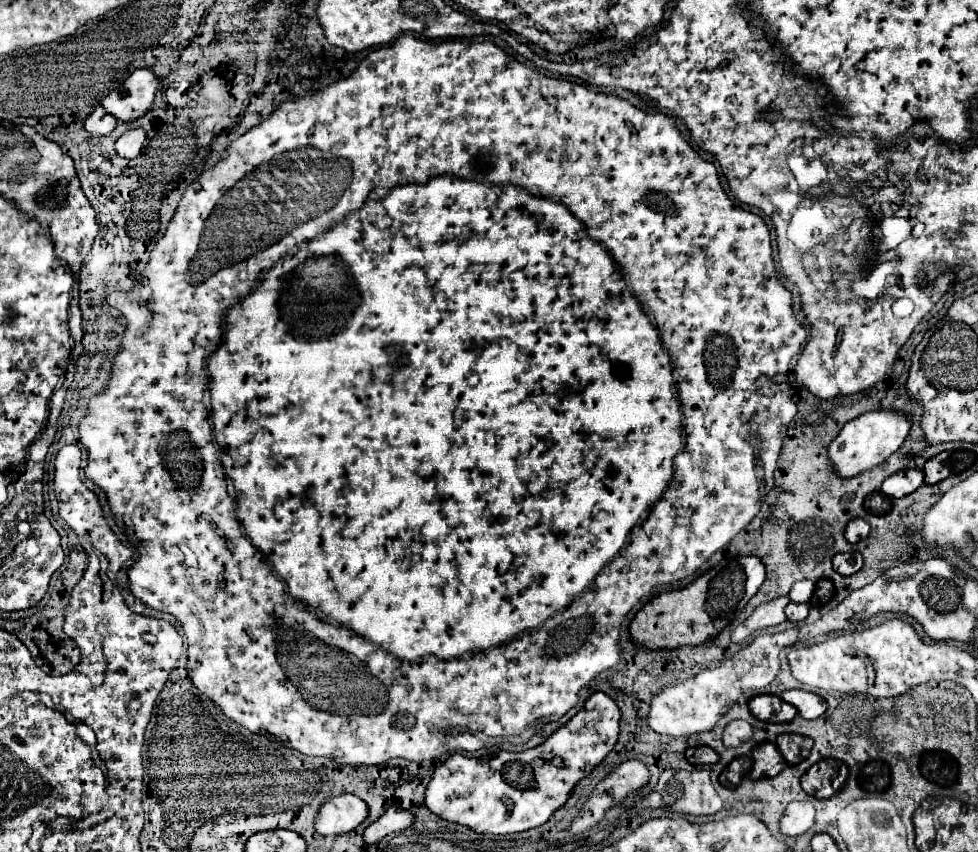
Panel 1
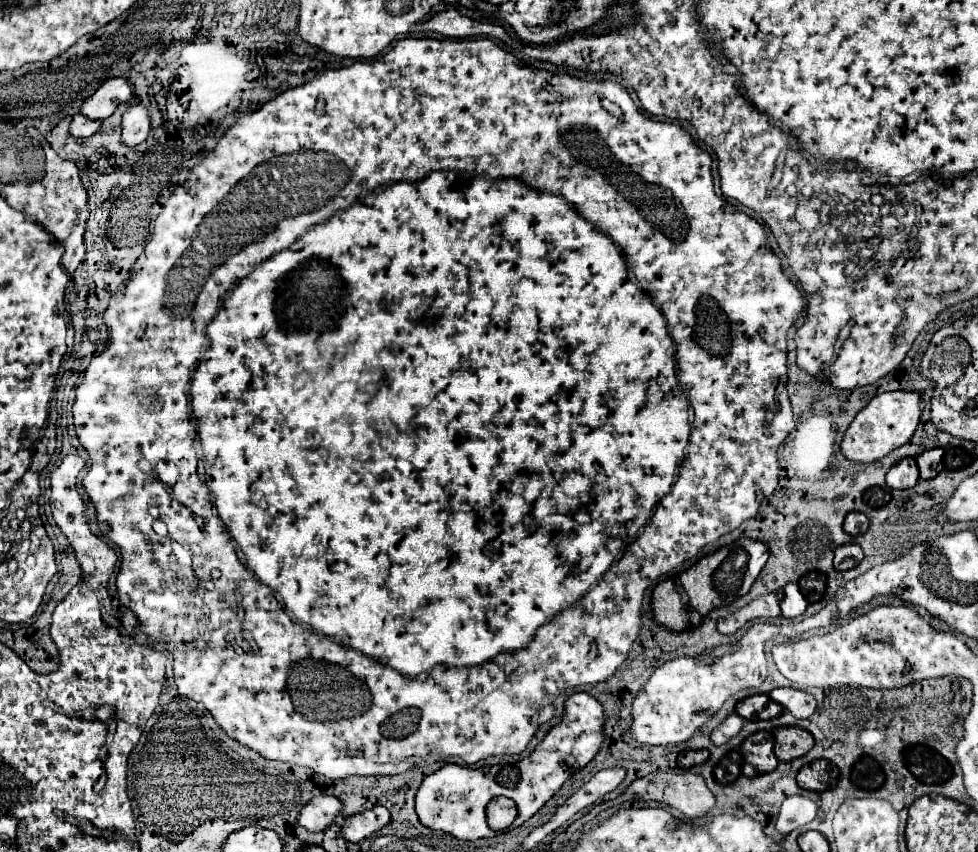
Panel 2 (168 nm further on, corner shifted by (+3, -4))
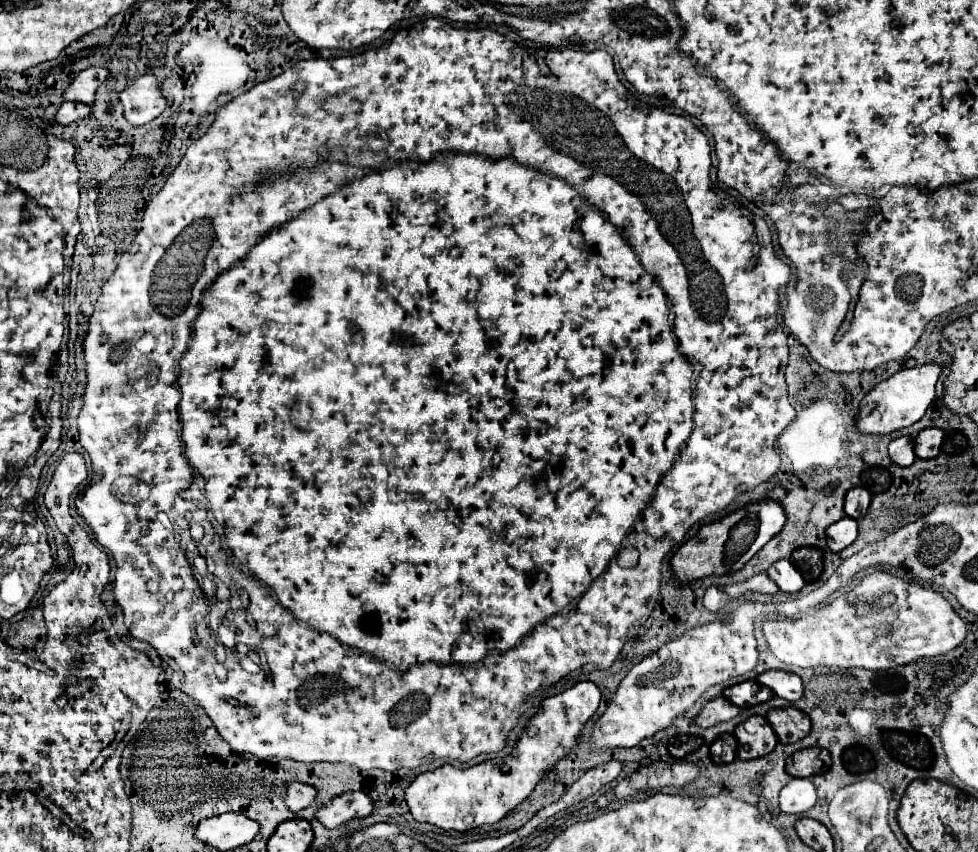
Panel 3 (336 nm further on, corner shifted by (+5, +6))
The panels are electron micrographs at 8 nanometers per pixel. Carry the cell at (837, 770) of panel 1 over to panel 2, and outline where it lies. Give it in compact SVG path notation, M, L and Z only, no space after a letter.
M814 760L800 768L796 782L800 788L824 792L838 782L838 776L840 776L840 770L836 768L836 764L832 764L828 760Z

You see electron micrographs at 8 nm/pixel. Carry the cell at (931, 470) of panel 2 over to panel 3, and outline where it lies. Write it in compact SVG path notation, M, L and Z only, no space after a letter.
M926 428L922 430L914 440L914 452L918 458L922 460L930 460L930 458L936 458L938 452L940 452L940 446L942 446L942 438L944 438L944 432L940 428Z

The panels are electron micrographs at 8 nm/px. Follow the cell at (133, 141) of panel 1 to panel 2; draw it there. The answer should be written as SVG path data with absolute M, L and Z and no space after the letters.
M142 104L130 106L122 116L122 142L126 146L138 146L148 138L150 132L150 112Z

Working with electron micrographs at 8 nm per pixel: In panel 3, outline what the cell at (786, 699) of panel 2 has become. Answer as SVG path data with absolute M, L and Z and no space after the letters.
M768 670L756 678L760 684L768 686L776 696L788 700L788 702L798 702L804 696L804 686L802 678L792 674L792 672L782 672L782 670Z

